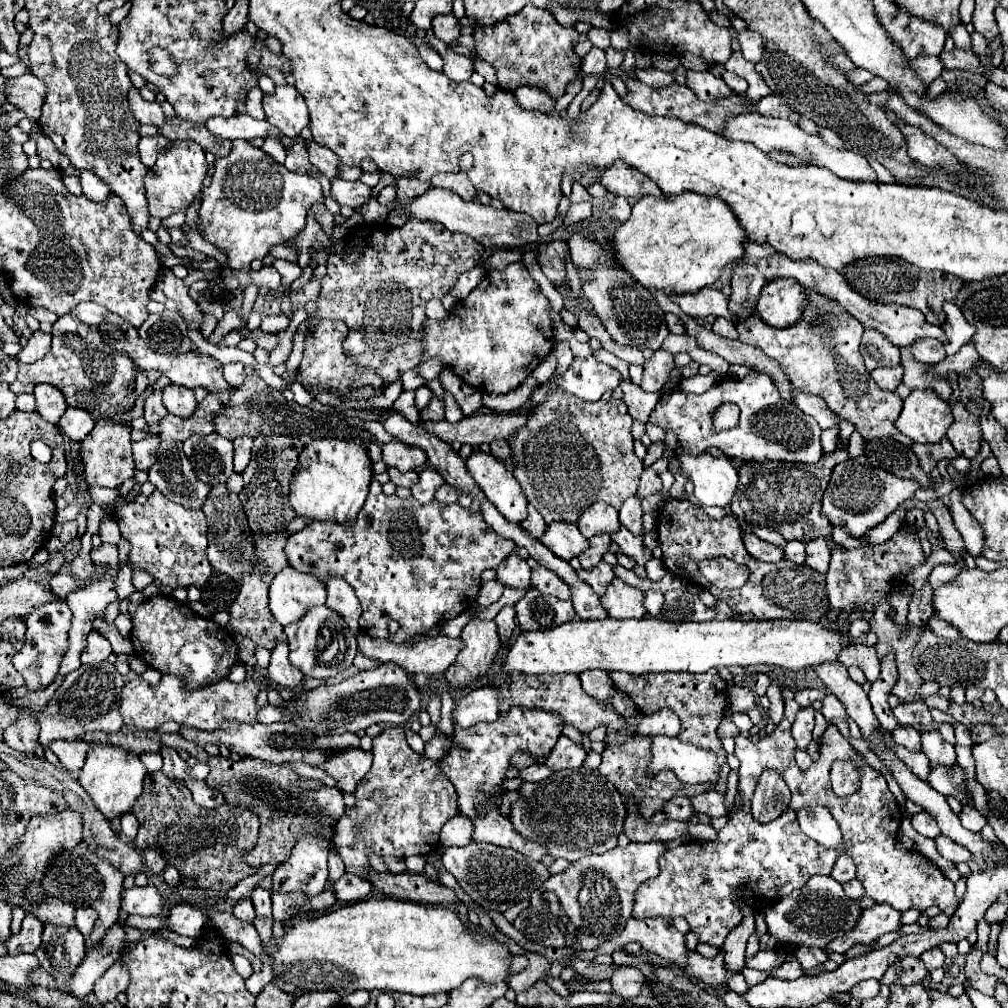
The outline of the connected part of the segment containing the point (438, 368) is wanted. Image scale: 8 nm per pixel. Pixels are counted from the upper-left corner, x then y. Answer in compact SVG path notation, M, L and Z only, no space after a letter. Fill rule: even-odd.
M430 358L430 360L426 360L424 364L418 366L418 376L422 376L424 380L434 380L434 378L440 376L442 370L444 370L442 360L438 360L438 358Z

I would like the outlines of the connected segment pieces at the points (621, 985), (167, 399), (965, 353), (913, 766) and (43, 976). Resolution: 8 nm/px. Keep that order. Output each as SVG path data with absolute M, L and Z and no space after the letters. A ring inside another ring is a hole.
M620 966L614 970L614 976L610 978L612 988L618 996L622 998L634 998L640 994L642 984L644 984L644 974L638 968L632 966Z
M166 386L164 392L162 392L162 404L166 406L168 414L174 414L178 418L190 418L196 410L196 398L194 398L194 392L184 388L184 386Z
M968 342L964 344L954 356L948 356L946 360L942 360L940 364L936 366L930 366L932 372L936 372L938 376L946 378L946 372L956 372L956 374L962 374L966 370L970 370L976 362L980 360L976 348L974 348L974 342Z
M884 732L884 740L888 742L888 746L896 752L896 756L920 778L920 780L928 780L928 774L930 774L930 762L926 760L926 756L922 754L922 752L910 752L910 750L906 750L906 748L902 748L902 746L898 746L898 744L894 744L894 740L892 740L892 736L890 736L890 732Z
M38 968L36 972L32 972L32 982L38 984L38 986L46 986L46 988L56 988L56 982L54 978L44 970L44 968Z

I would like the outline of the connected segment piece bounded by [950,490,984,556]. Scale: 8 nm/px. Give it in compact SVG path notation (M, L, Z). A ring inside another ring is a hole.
M954 490L950 494L950 514L954 516L954 526L958 532L962 532L962 540L966 544L966 550L970 556L980 556L980 548L984 546L982 528L978 528L976 520L970 516L970 512L962 504L962 490Z

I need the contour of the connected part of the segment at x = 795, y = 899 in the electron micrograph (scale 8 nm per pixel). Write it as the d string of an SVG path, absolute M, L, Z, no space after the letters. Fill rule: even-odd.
M814 874L800 890L794 890L790 896L778 898L774 902L774 908L766 910L766 924L768 932L774 934L782 944L818 946L824 950L830 940L844 936L856 926L860 912L862 910L854 902L850 902L842 886L832 876Z

